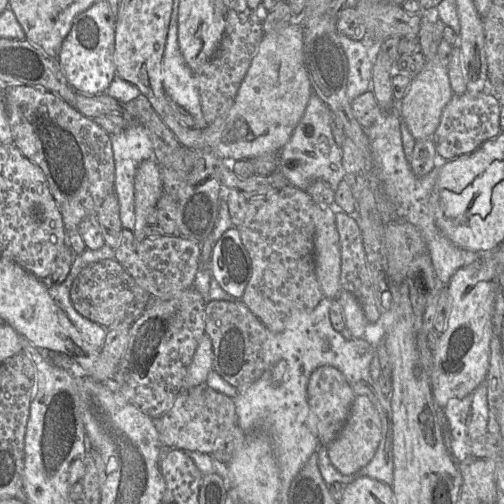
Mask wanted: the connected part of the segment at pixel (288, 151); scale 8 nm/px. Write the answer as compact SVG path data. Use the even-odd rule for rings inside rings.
M312 93L306 110L294 129L289 141L279 152L279 171L289 181L290 185L308 190L310 184L316 179L328 182L333 191L346 173L342 165L342 149L336 144L331 132L330 119L333 112L314 93Z

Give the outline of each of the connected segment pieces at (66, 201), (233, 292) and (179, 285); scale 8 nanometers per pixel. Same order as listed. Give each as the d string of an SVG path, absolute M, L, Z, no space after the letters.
M25 85L5 87L5 103L13 145L42 171L62 215L66 232L78 229L84 219L96 216L105 198L114 191L115 164L110 135L72 105L40 88Z
M238 227L228 229L216 242L210 273L225 292L235 300L241 300L252 276L252 263Z
M124 228L119 245L114 250L115 260L153 298L160 299L172 298L177 293L194 287L194 280L200 268L200 254L200 242L175 235L164 235L137 241L133 231Z

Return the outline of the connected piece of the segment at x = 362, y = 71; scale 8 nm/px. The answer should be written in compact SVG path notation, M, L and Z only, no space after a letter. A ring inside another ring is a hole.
M341 34L339 42L348 62L347 96L352 101L370 89L374 49Z

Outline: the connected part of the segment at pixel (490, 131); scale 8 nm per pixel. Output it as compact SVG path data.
M486 90L480 93L453 94L443 109L439 126L431 138L436 153L445 160L455 159L475 151L484 142L497 136L502 131L500 108L497 99Z

